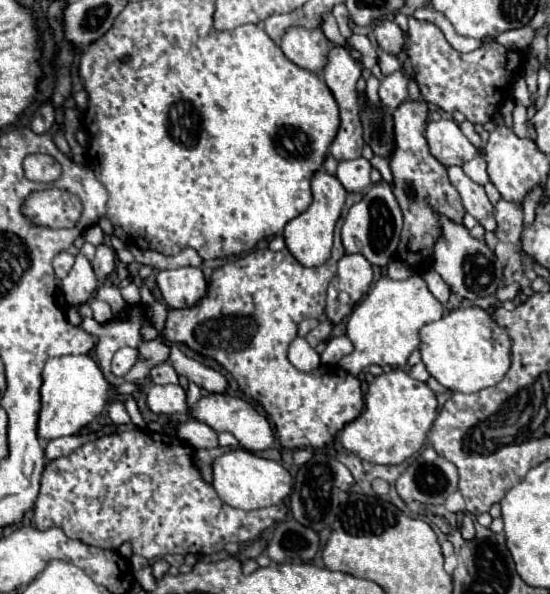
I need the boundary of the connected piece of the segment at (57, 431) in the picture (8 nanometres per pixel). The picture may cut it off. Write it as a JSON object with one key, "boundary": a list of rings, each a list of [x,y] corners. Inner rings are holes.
{"boundary":[[[61,356],[49,358],[41,372],[41,410],[39,410],[39,438],[53,440],[61,436],[77,434],[87,426],[95,416],[101,414],[111,390],[109,382],[103,378],[103,372],[89,356]]]}

